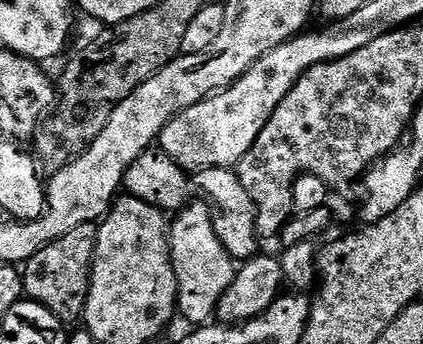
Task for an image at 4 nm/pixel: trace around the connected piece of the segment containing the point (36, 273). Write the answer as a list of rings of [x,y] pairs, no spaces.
[[[96,223],[81,224],[81,228],[73,228],[65,236],[53,240],[47,246],[37,252],[25,263],[21,270],[23,280],[24,295],[32,302],[40,302],[49,312],[53,312],[59,317],[60,322],[70,324],[70,322],[79,322],[83,317],[83,309],[87,306],[87,294],[91,290],[91,261],[95,259],[95,241],[99,236]]]

